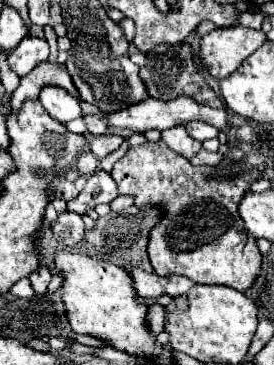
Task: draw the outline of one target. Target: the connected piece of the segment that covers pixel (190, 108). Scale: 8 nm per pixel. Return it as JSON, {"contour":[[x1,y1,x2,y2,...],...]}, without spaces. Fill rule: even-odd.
{"contour":[[177,97,177,99,171,99,171,101,159,101,159,99,147,99,147,101,141,101,133,107,127,107,125,111,117,111,113,115,109,115,109,121,113,127,125,131,135,131,135,133,145,133,149,129,157,129,157,131,165,131,173,125,185,125,189,121,205,121,213,127,217,127,219,131,223,131,227,125,229,125,229,119,227,119,227,111,225,109,213,109,209,105,201,105,197,103,195,99,189,99,189,97]]}

